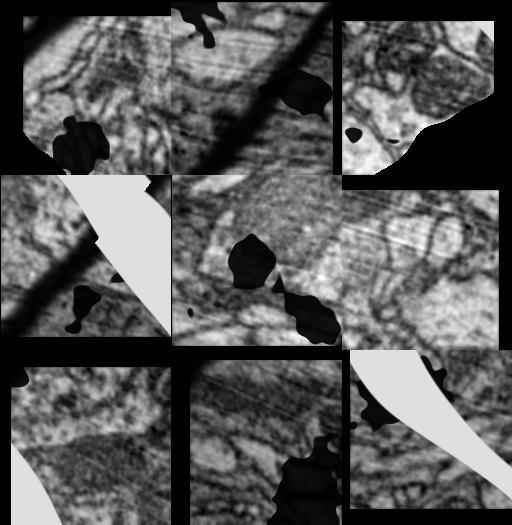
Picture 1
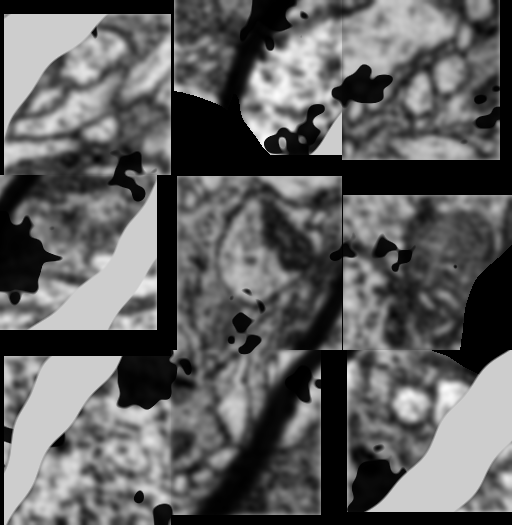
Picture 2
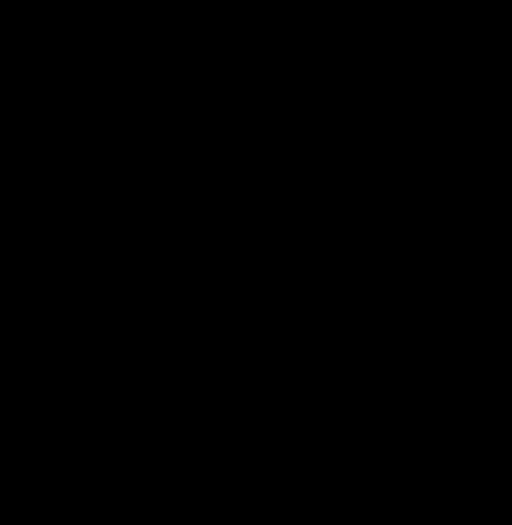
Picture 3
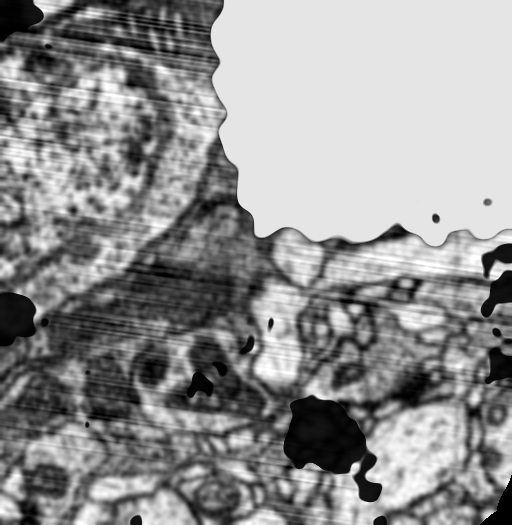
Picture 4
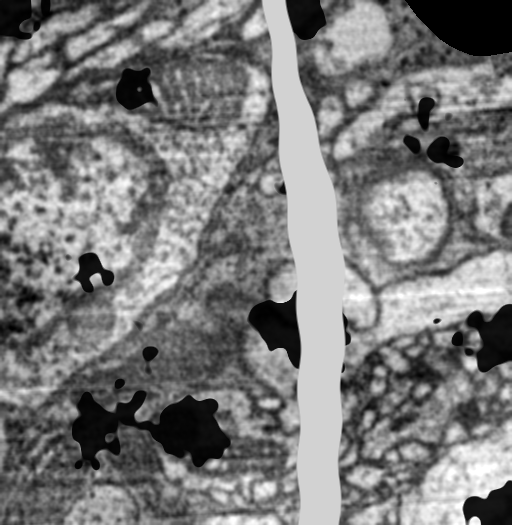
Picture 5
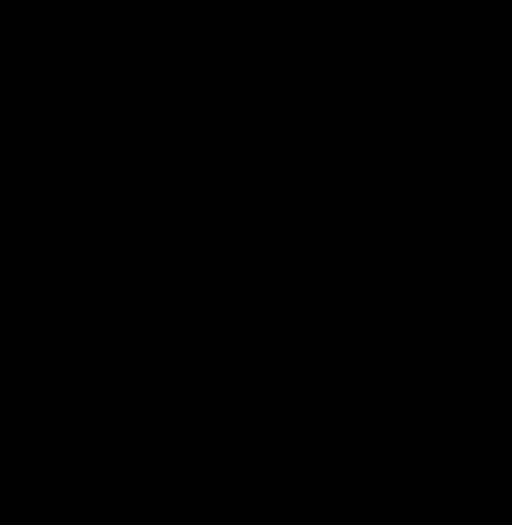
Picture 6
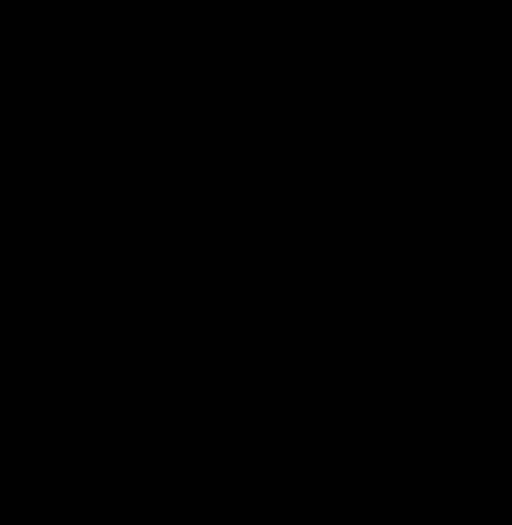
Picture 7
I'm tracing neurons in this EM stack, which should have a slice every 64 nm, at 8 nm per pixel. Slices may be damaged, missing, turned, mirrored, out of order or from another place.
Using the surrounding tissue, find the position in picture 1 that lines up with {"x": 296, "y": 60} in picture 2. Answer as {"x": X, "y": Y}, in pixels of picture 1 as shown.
{"x": 66, "y": 378}

